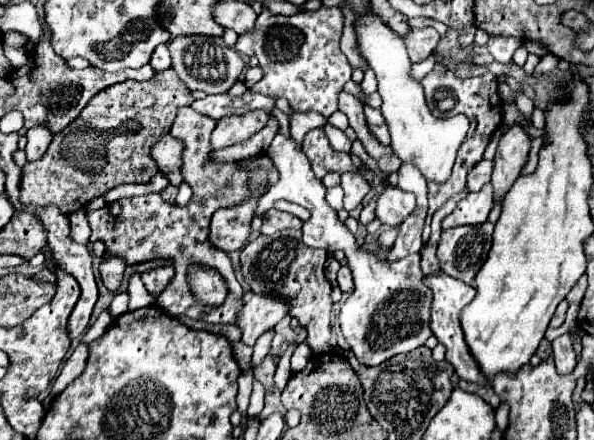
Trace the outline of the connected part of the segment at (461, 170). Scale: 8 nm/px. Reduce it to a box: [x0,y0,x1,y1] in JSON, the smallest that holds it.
[421,65,503,273]

